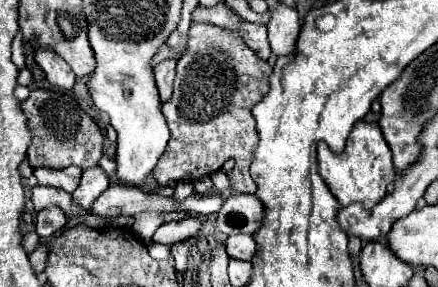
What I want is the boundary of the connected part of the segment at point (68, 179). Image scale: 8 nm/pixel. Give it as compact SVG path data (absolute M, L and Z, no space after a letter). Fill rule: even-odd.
M63 167L63 169L35 169L33 175L37 177L39 185L53 185L67 193L73 193L79 185L81 167Z

